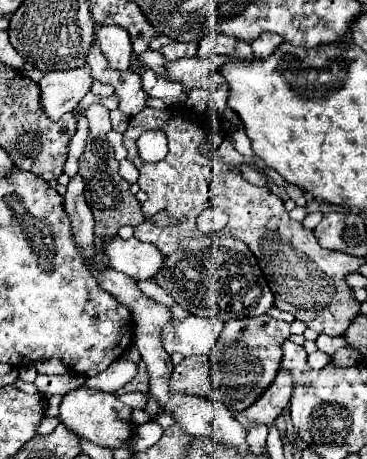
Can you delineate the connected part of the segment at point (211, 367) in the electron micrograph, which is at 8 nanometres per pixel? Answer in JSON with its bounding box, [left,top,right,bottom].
[171,315,289,411]

